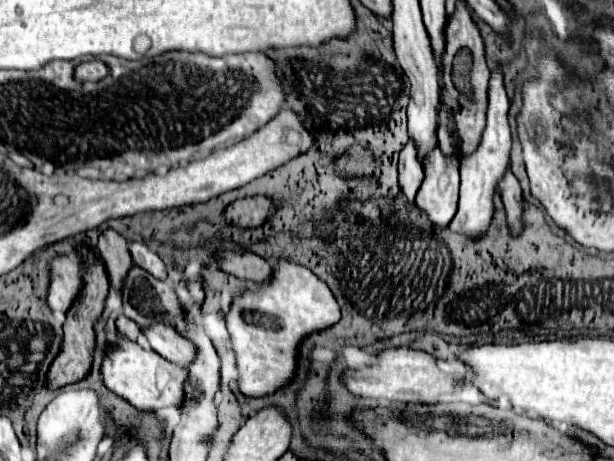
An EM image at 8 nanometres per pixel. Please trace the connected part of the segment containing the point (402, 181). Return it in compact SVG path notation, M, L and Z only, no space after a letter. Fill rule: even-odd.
M410 140L400 152L400 160L398 160L398 184L400 184L400 192L408 202L414 202L422 180L424 180L424 170L416 156L416 146Z

